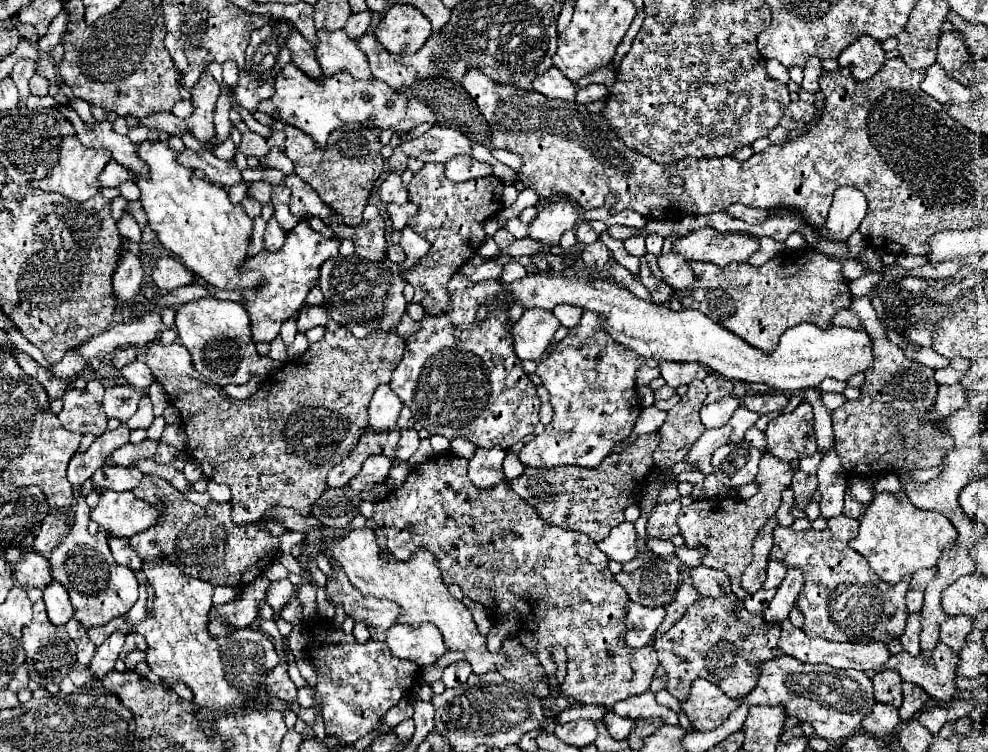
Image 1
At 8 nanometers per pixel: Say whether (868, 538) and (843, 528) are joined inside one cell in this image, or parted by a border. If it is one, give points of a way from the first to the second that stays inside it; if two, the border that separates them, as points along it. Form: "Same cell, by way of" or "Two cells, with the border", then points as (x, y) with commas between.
Two cells, with the border (860, 520), (858, 535), (849, 541), (849, 545), (869, 562), (870, 568), (883, 581), (890, 584), (898, 583), (904, 576), (912, 576)

